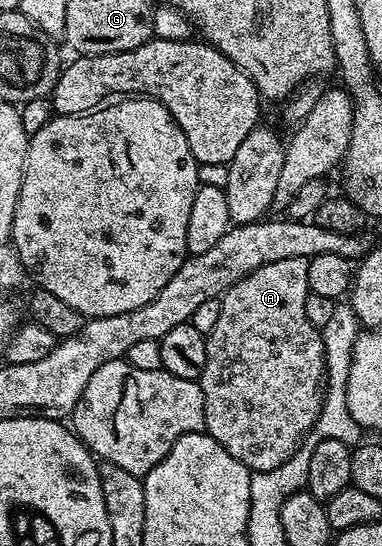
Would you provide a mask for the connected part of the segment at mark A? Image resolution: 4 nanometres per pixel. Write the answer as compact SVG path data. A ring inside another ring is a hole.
M282 258L282 262L270 262L258 266L246 278L239 280L234 286L230 286L223 296L219 297L220 313L218 314L218 323L214 325L214 330L206 334L206 370L202 370L198 381L202 390L204 399L204 431L230 454L230 458L238 458L242 466L246 466L249 472L265 472L274 470L282 466L295 454L297 448L305 443L304 435L311 433L316 426L316 419L322 410L324 401L324 383L326 380L324 374L324 347L320 337L320 329L316 328L306 319L306 298L308 297L308 279L306 270L308 269L308 260L305 258Z

